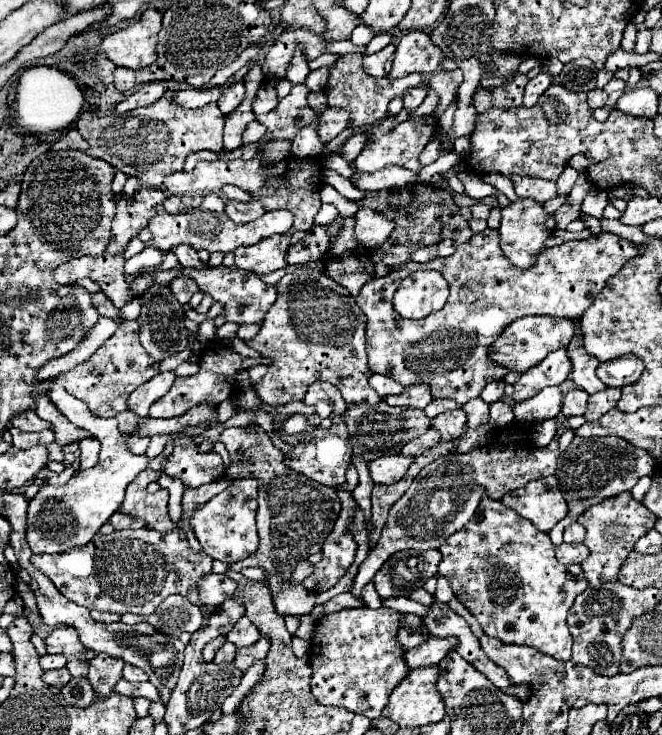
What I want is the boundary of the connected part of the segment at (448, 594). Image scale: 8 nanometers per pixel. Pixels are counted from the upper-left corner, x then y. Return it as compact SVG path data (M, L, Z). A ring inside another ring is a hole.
M436 575L436 577L438 577L438 587L436 587L434 597L436 597L436 601L440 601L440 603L448 603L448 601L454 597L454 593L452 593L448 581L446 581L442 575Z

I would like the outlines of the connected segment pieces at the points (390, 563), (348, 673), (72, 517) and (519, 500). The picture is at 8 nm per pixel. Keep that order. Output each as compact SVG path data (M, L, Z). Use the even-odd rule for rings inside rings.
M410 549L392 555L372 579L376 593L382 599L408 597L410 591L424 587L424 583L438 573L440 559L442 555L438 549L430 551Z
M352 607L322 617L316 623L310 647L310 685L316 701L322 705L346 707L368 719L380 717L390 691L408 675L404 651L396 645L398 623L398 613L388 607L376 611L368 607Z
M58 383L50 385L50 399L66 415L76 427L82 427L94 433L100 443L100 459L94 467L78 471L72 479L62 487L42 487L28 507L28 545L32 553L64 553L72 547L80 547L92 541L98 529L110 519L112 513L118 511L124 499L124 491L128 483L146 469L148 457L134 455L126 449L124 439L118 429L116 418L102 418L90 415L90 409L80 399L68 395Z
M556 477L530 481L526 487L512 491L500 499L506 507L514 509L520 517L526 517L540 531L548 533L568 513L566 501L558 489Z

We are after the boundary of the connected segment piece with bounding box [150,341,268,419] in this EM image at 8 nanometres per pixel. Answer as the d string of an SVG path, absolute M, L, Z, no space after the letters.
M210 343L206 349L204 349L204 355L202 355L202 361L200 361L200 371L192 377L178 377L176 379L176 385L170 387L170 391L158 399L152 407L150 407L150 417L178 417L182 413L186 413L190 407L198 405L198 403L214 403L218 405L220 401L228 399L230 395L234 395L234 375L242 369L248 369L256 363L264 363L268 365L266 359L248 359L248 357L242 357L238 355L232 347L224 345L224 343Z

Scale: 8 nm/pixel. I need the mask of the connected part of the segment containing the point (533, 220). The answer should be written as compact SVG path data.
M518 199L516 203L508 205L502 209L502 223L500 223L500 247L510 259L512 265L520 269L530 269L534 267L540 251L544 249L546 239L554 233L554 217L542 209L540 203L534 203L534 199Z

